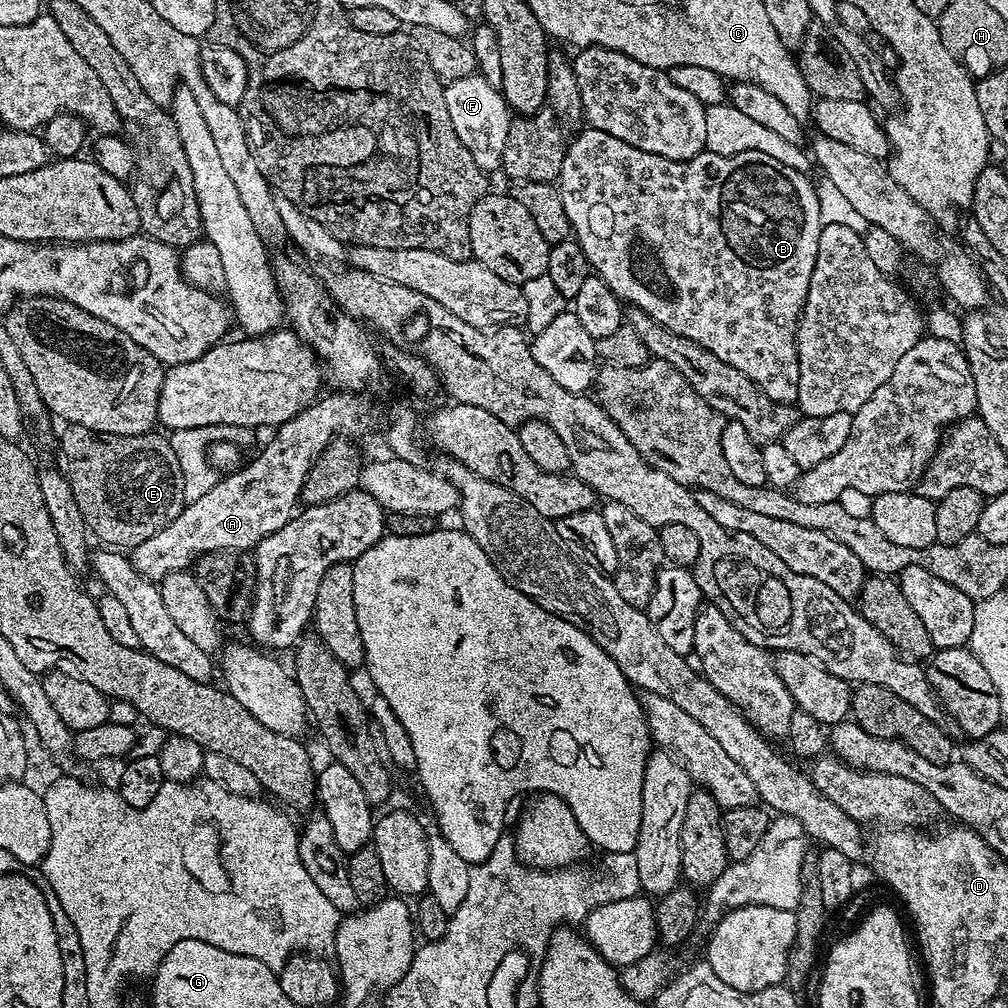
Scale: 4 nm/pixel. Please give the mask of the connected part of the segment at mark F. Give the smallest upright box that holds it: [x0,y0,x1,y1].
[444,74,510,174]

